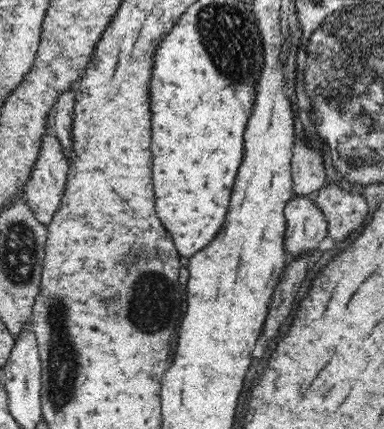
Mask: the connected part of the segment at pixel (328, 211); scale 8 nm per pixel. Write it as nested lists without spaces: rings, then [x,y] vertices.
[[[326,184],[313,198],[326,220],[327,236],[334,243],[344,243],[352,233],[358,234],[362,230],[368,213],[368,205],[362,196],[352,196],[347,189]]]

